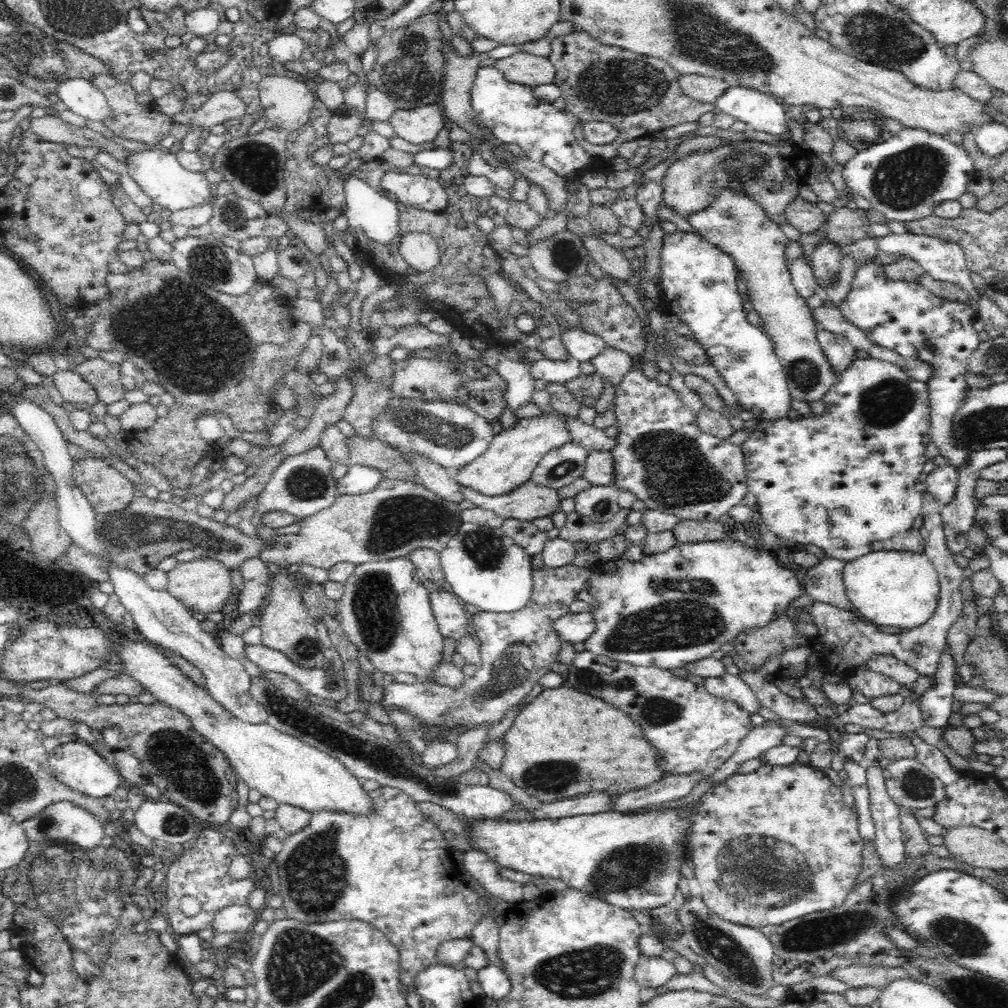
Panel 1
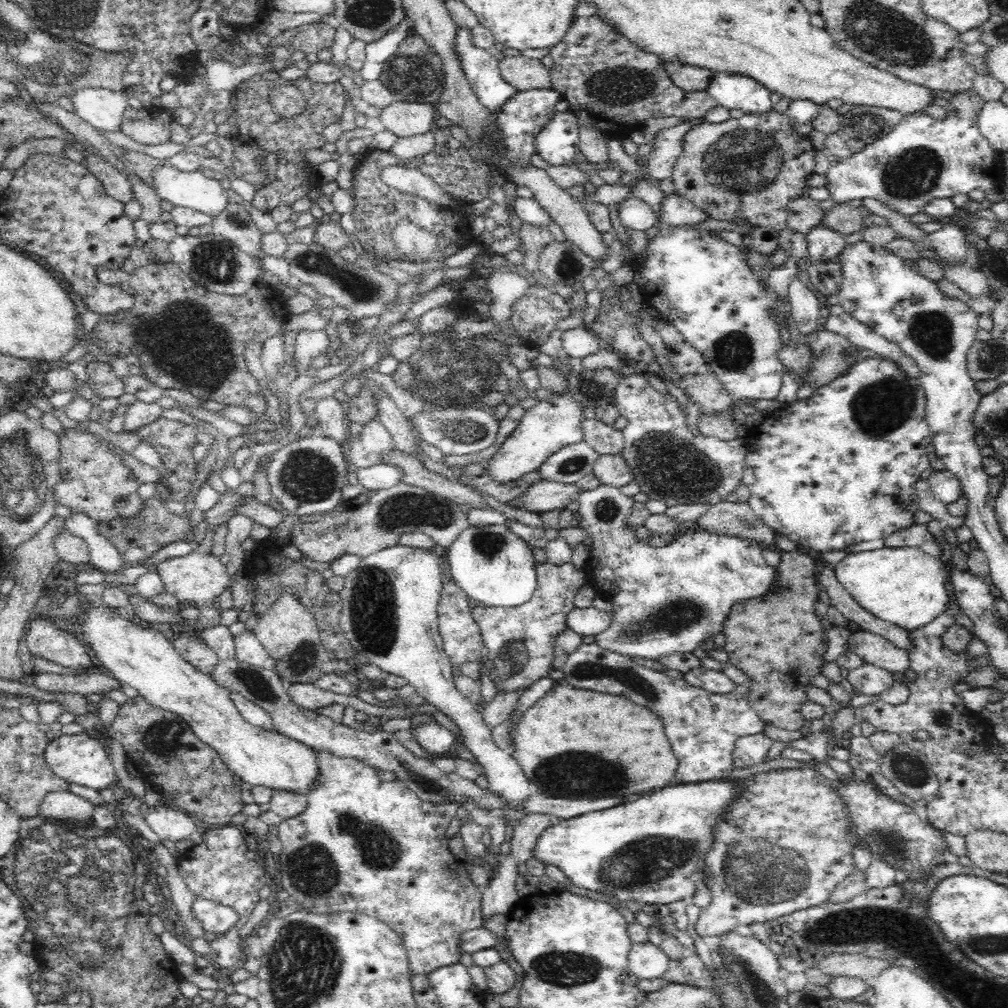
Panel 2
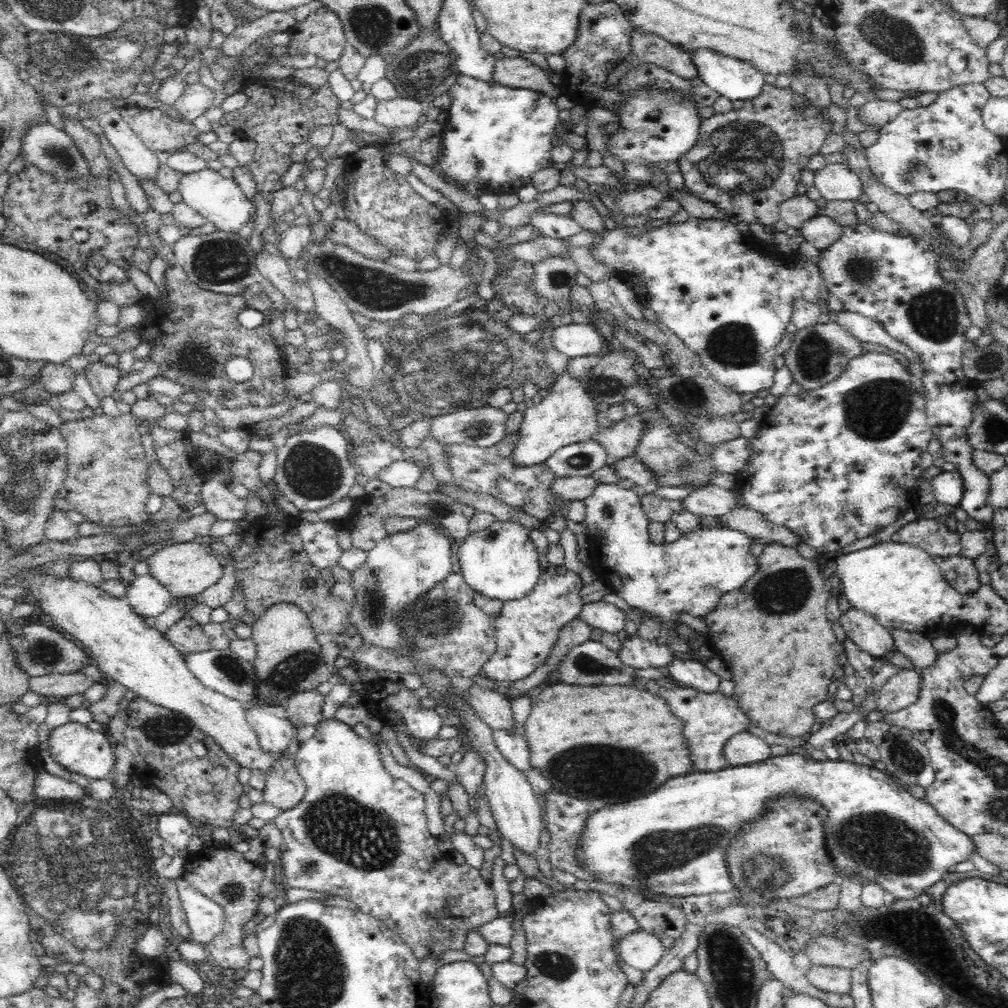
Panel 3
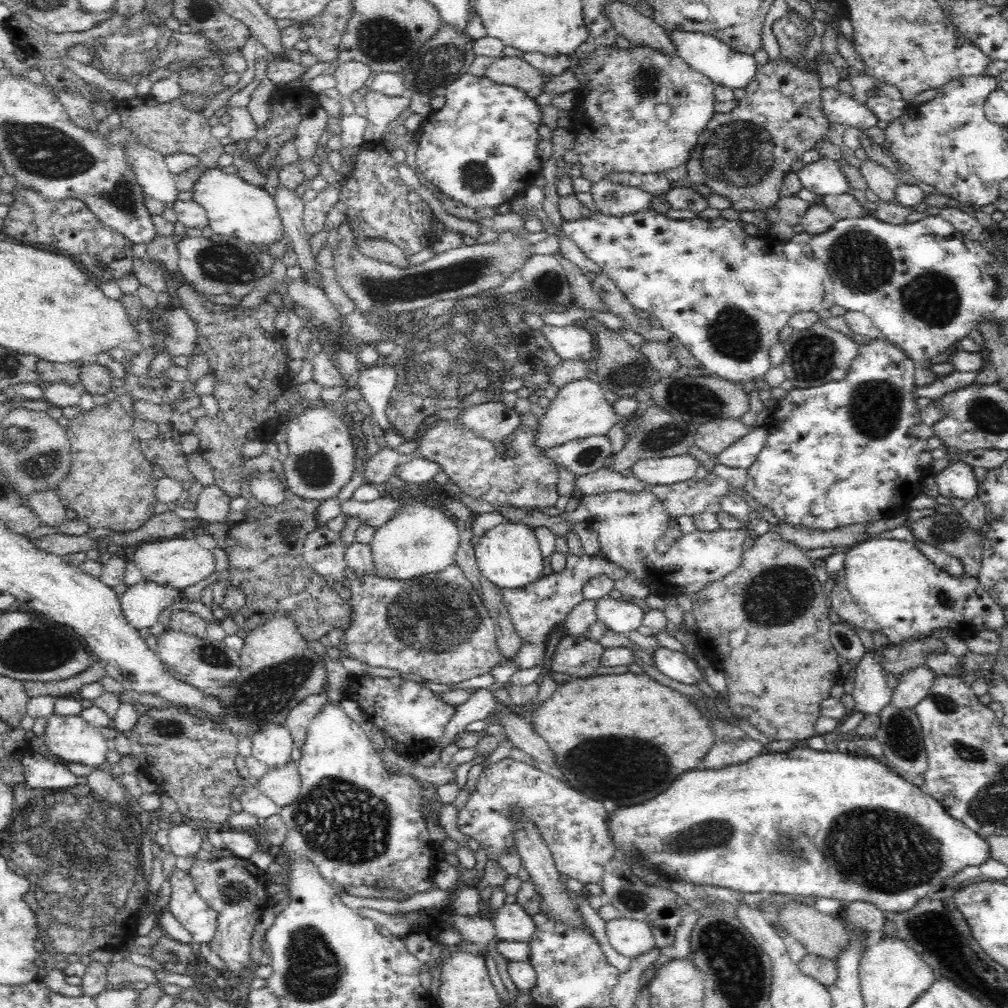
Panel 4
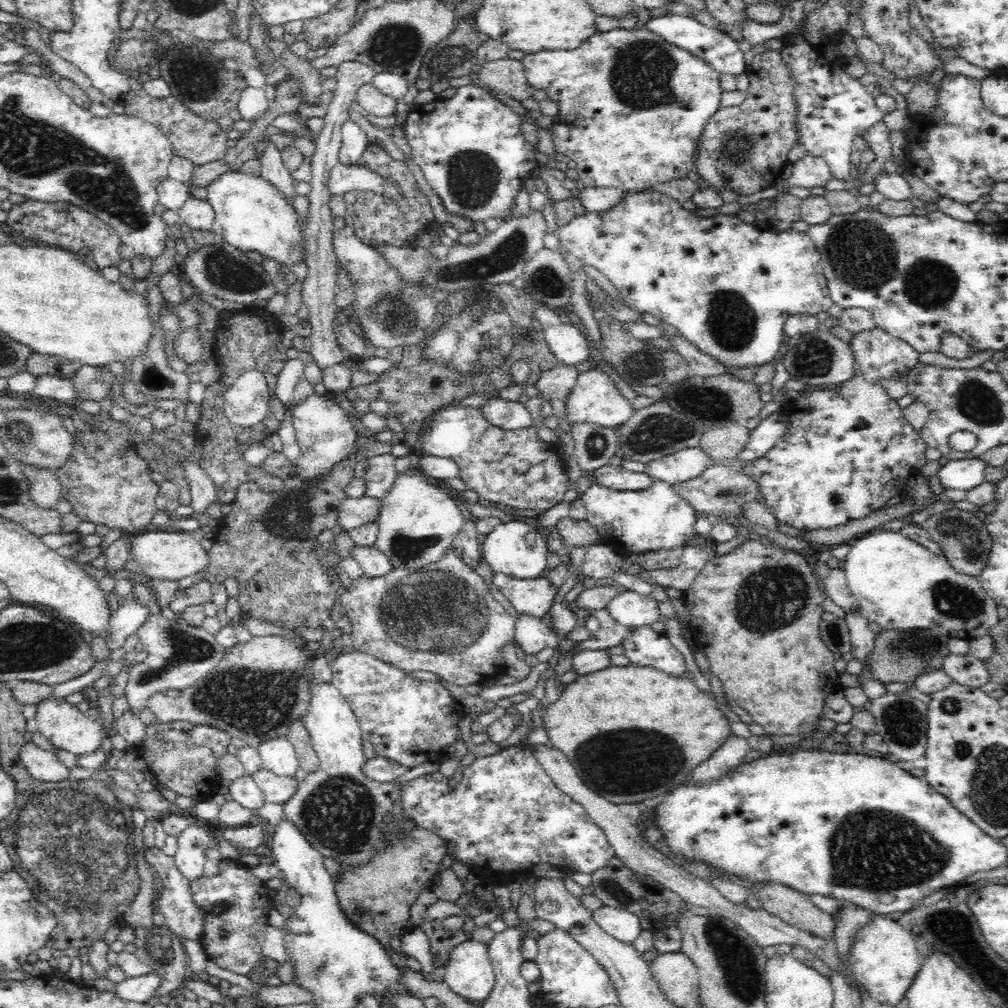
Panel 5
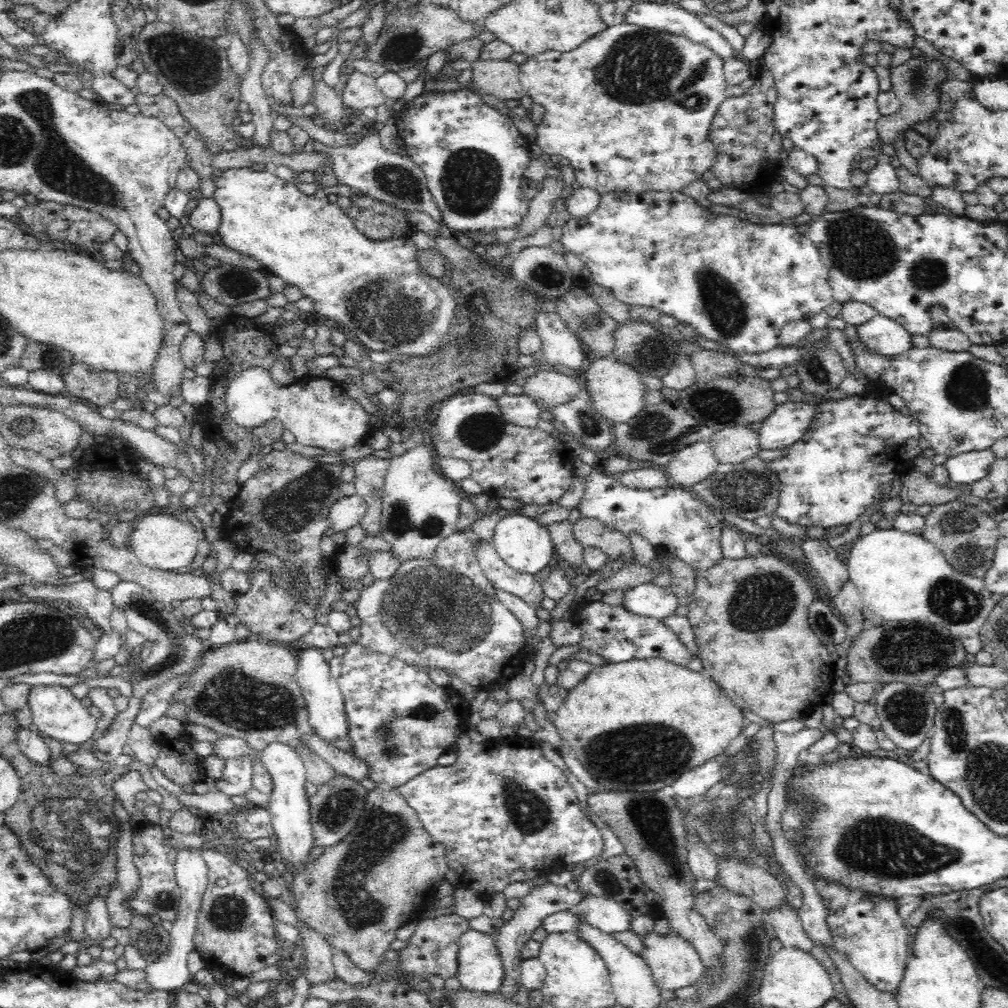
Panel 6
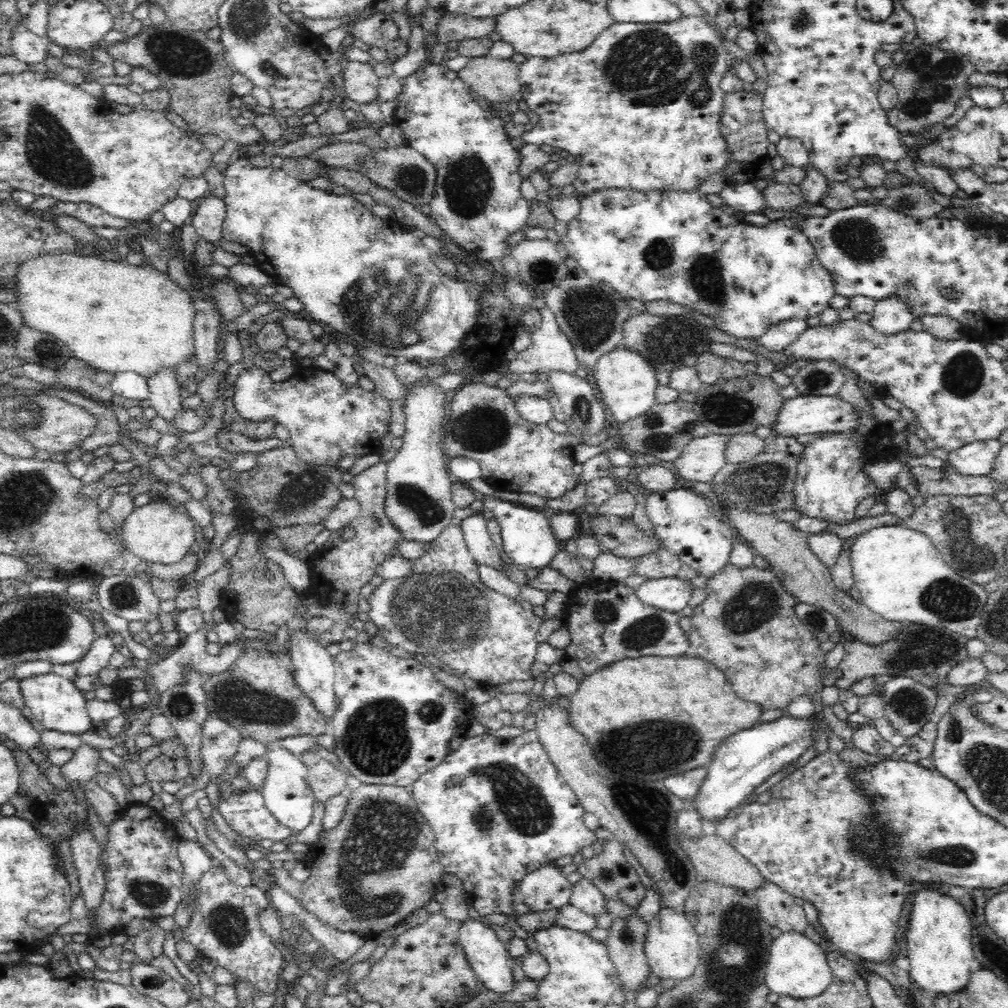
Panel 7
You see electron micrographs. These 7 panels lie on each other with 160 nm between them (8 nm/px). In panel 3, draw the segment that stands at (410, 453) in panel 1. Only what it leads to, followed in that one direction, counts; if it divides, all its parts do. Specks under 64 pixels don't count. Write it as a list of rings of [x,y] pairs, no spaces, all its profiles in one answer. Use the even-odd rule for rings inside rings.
[[[489,404],[436,415],[430,420],[430,434],[442,445],[466,444],[486,448],[506,436],[508,415]]]

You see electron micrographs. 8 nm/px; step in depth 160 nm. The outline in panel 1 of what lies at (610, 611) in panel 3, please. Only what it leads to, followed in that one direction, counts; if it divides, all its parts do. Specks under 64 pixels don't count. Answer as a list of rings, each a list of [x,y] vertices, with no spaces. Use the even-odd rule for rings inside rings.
[[[590,611],[578,614],[569,612],[554,622],[556,635],[563,642],[571,644],[584,643],[587,638],[590,638],[595,628],[596,623]]]

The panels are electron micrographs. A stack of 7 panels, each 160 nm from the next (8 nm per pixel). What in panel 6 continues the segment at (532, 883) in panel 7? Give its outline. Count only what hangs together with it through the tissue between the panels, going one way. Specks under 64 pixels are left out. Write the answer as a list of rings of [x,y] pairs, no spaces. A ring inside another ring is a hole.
[[[548,881],[546,884],[531,888],[528,894],[520,899],[519,907],[515,910],[513,917],[504,923],[504,926],[500,928],[494,937],[496,950],[500,951],[500,957],[502,957],[502,963],[504,963],[504,982],[497,991],[502,997],[511,999],[514,992],[518,990],[518,985],[521,984],[521,962],[524,958],[520,954],[520,949],[531,940],[533,932],[541,926],[542,921],[547,916],[576,908],[585,894],[585,891],[583,893],[582,891],[569,891],[565,886]]]

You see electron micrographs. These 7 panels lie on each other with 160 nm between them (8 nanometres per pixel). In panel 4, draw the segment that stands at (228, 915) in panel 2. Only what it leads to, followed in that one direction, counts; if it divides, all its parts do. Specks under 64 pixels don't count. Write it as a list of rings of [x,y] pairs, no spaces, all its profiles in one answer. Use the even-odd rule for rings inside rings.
[[[175,867],[168,882],[172,888],[170,900],[161,905],[190,932],[196,946],[212,941],[216,934],[218,913],[200,898],[189,872]]]

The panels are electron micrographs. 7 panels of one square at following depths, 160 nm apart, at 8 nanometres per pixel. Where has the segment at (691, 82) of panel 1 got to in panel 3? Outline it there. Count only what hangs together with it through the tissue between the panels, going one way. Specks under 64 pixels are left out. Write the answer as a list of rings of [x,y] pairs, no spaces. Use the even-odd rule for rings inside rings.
[[[633,27],[630,46],[631,49],[625,61],[616,64],[614,70],[608,73],[605,88],[616,86],[630,68],[636,64],[642,64],[642,62],[668,69],[684,79],[697,77],[697,68],[693,65],[691,54],[678,49],[656,34],[644,34],[644,31]]]

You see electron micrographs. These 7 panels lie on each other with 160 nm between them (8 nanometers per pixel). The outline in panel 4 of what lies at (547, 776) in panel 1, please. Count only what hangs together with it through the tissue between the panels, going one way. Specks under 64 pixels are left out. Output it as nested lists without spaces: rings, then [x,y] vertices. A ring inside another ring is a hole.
[[[630,671],[626,672],[626,674],[608,674],[608,676],[567,680],[558,685],[554,694],[542,703],[538,711],[534,713],[531,724],[536,733],[542,736],[550,749],[552,749],[556,765],[558,765],[558,770],[562,773],[561,778],[564,782],[593,800],[602,802],[612,800],[618,804],[618,807],[644,803],[649,799],[655,798],[657,796],[656,792],[664,793],[664,790],[667,790],[672,785],[672,782],[676,781],[678,774],[684,774],[684,772],[690,772],[690,770],[697,768],[698,762],[703,760],[712,744],[714,744],[714,740],[716,740],[709,718],[698,710],[697,706],[686,695],[680,694],[680,692],[672,690],[668,686],[663,686],[660,682],[652,680],[647,674],[636,675]]]

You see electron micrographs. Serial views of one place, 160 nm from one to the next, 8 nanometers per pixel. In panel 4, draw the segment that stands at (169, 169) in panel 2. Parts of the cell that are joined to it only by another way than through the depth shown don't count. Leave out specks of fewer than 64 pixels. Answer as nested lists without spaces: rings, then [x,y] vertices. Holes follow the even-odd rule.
[[[218,167],[208,169],[196,182],[192,192],[192,201],[206,210],[213,234],[236,238],[254,249],[280,241],[285,234],[275,198],[262,186],[252,186],[237,174],[226,174]]]

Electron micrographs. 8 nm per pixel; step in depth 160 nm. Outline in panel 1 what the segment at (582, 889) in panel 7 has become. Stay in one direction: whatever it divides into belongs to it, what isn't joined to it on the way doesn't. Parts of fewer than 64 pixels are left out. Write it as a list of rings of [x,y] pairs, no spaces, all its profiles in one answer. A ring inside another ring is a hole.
[[[642,953],[635,964],[635,979],[642,988],[658,988],[674,976],[676,967],[663,956],[646,956]]]

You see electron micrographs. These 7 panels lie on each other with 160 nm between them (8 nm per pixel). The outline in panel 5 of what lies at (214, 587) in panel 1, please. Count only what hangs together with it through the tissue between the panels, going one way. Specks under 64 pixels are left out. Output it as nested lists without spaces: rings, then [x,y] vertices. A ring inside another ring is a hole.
[[[168,527],[147,528],[135,533],[130,555],[148,577],[178,581],[185,576],[194,577],[208,564],[208,553],[200,541],[201,538],[192,532],[177,531]]]

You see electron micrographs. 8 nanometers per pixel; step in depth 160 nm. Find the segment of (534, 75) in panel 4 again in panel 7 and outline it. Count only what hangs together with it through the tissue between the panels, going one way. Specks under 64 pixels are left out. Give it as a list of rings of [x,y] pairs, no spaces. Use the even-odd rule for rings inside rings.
[[[488,55],[483,57],[471,58],[470,61],[457,72],[458,76],[464,81],[464,84],[470,86],[479,98],[483,98],[489,105],[499,103],[505,104],[523,99],[519,81],[519,64],[508,60],[496,60]]]

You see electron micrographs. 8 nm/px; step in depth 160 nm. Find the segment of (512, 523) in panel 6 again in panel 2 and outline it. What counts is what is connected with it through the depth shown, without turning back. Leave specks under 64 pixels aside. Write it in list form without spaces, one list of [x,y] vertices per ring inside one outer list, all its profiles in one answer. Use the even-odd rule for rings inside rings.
[[[508,525],[470,526],[458,535],[458,538],[446,551],[448,555],[446,564],[450,569],[450,574],[452,574],[451,580],[464,590],[464,593],[474,604],[489,607],[515,607],[528,602],[536,590],[538,583],[537,563],[532,548],[523,538],[514,534]]]

